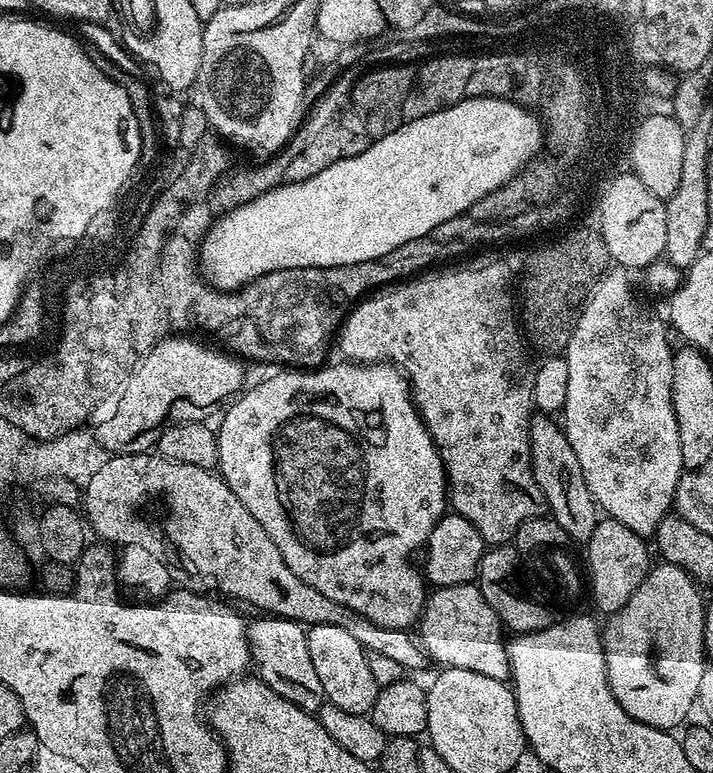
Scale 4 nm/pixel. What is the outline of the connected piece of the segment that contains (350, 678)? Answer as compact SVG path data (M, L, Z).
M313 624L307 634L306 646L310 646L310 658L314 661L318 682L322 682L325 701L349 714L368 716L381 687L374 682L374 674L370 674L370 662L364 647L347 630L342 630L342 626Z

